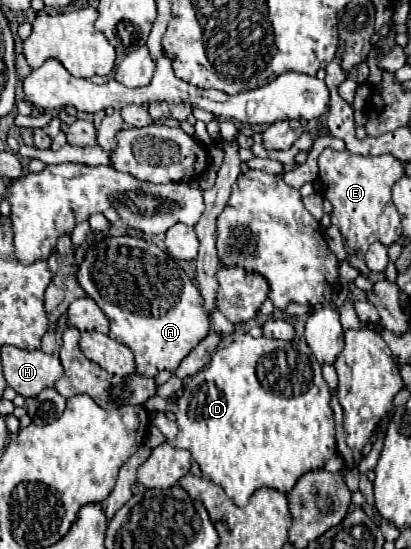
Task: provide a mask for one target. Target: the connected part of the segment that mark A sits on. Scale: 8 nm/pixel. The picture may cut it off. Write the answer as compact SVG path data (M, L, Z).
M131 236L105 238L103 242L97 242L87 250L87 256L79 266L77 278L87 296L93 298L109 318L109 336L125 344L133 352L139 374L157 376L157 372L161 370L175 372L181 360L209 334L211 324L209 314L205 314L205 306L201 302L201 292L185 274L185 270L153 242L145 242L141 238Z

